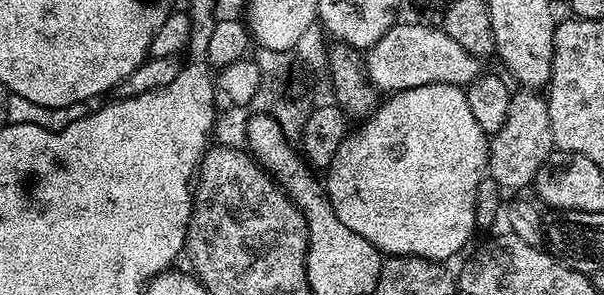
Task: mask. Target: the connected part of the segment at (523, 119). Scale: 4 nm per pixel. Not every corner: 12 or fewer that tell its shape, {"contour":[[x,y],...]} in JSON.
{"contour":[[511,94],[489,178],[529,188],[555,150],[547,96]]}

